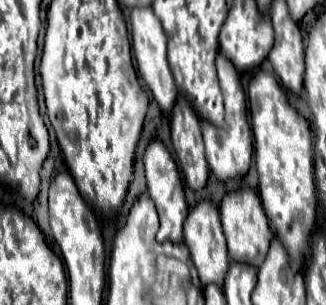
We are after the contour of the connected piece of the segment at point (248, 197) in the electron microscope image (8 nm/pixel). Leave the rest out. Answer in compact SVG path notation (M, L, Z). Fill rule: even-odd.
M240 188L236 192L226 194L220 204L220 220L222 220L224 234L226 234L230 260L244 262L244 264L258 268L260 262L264 262L264 258L268 254L268 246L272 242L272 232L270 232L262 202L258 198L258 192L252 188Z

